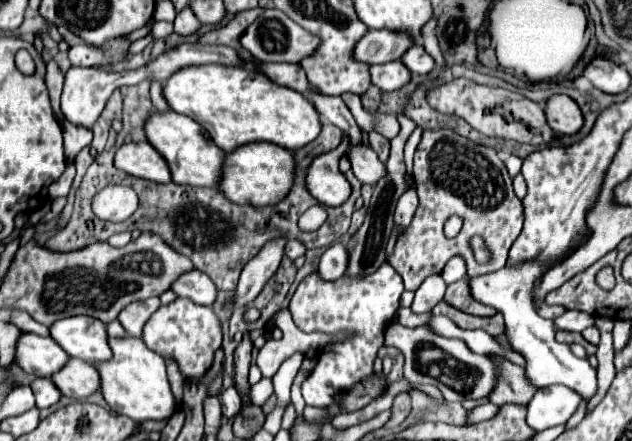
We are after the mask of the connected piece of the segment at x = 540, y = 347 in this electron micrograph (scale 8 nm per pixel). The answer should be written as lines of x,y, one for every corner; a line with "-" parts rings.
526,262
512,268
502,268
492,274
484,276
466,276
468,288
472,292
472,298
478,302
484,302
504,314
506,320
506,338
510,340
510,346
514,352
522,354
526,360
526,376
532,384
538,388
562,384
576,392
580,392
586,400
592,398
598,390
598,368
592,366
586,358
576,358
566,344
556,342
554,334
554,322
544,320
538,316
538,312
532,306
532,290
534,282
544,274
544,266
538,262

